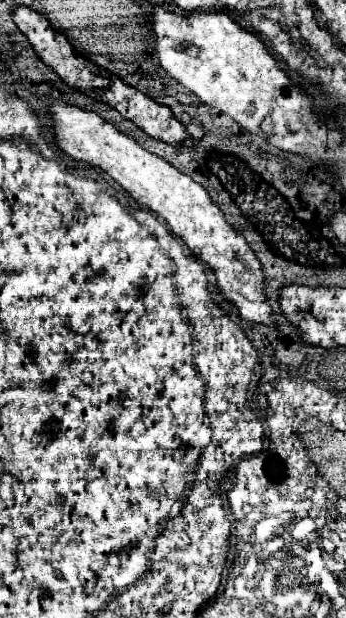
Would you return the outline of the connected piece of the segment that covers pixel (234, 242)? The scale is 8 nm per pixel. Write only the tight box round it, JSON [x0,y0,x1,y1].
[51,102,277,328]

